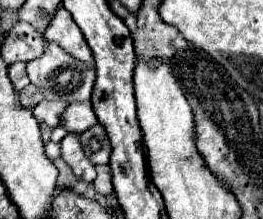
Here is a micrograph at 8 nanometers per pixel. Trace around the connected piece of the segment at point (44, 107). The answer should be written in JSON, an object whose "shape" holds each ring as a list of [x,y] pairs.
{"shape":[[[41,100],[35,108],[33,108],[33,116],[39,120],[39,122],[45,122],[47,126],[55,128],[59,124],[59,118],[61,118],[61,112],[65,110],[65,102],[61,100]]]}

